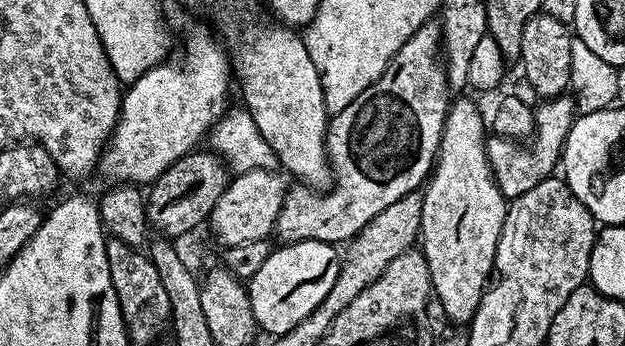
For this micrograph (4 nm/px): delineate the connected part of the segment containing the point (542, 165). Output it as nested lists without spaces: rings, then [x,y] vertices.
[[[567,95],[552,97],[544,100],[540,105],[543,106],[535,109],[535,131],[526,143],[498,135],[487,137],[487,158],[491,174],[501,195],[508,199],[525,195],[525,191],[532,190],[542,180],[556,172],[563,144],[577,116],[576,102]]]

